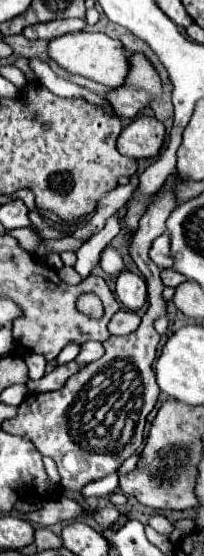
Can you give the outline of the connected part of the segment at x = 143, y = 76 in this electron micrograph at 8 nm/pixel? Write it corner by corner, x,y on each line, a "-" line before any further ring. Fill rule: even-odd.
135,53
129,57
129,61
131,71
125,79
125,85
113,89
107,97
119,117
135,117
141,109
149,105
151,99
159,97
163,91
159,75
145,59
145,55

